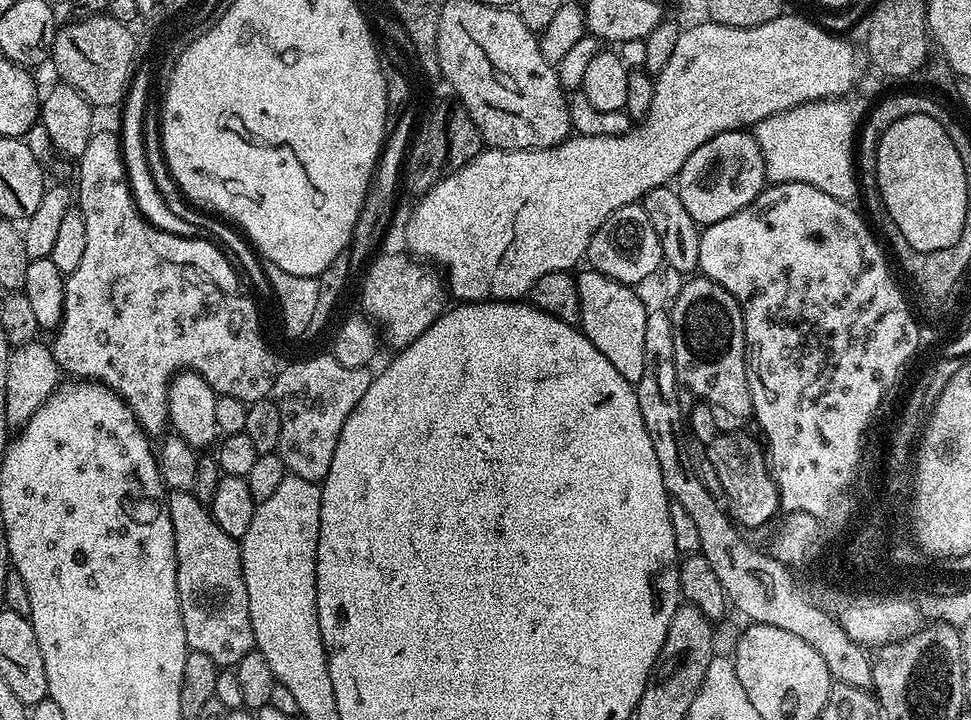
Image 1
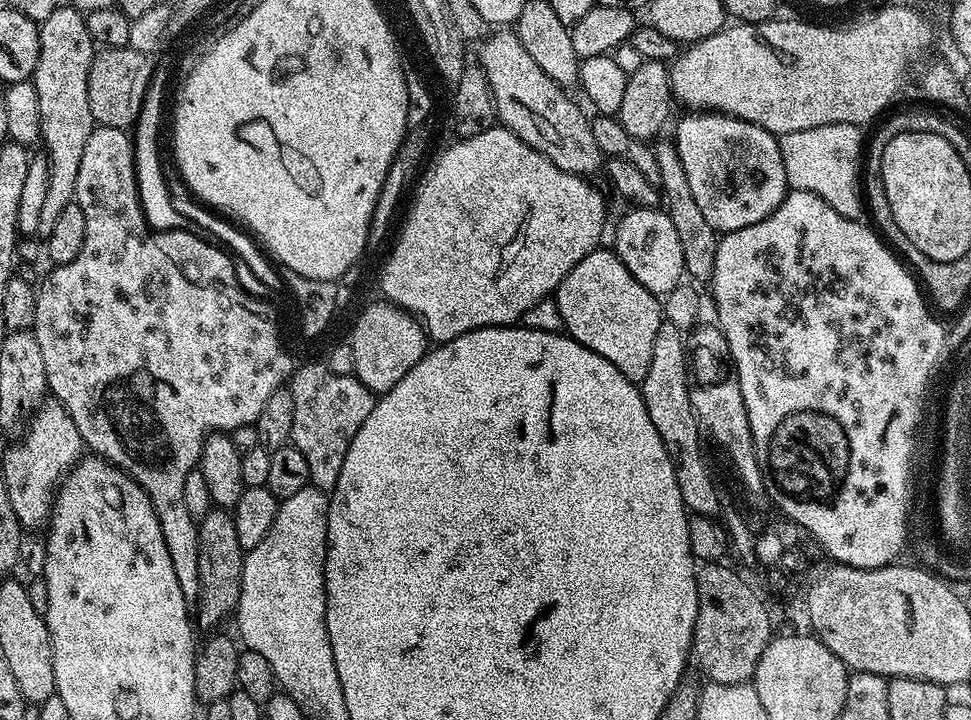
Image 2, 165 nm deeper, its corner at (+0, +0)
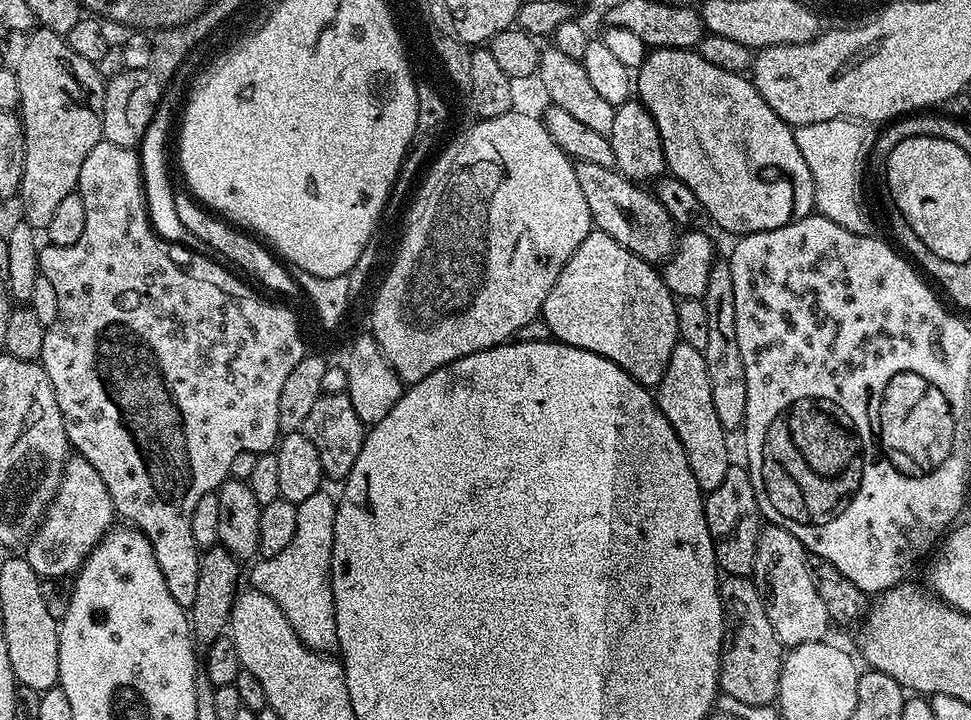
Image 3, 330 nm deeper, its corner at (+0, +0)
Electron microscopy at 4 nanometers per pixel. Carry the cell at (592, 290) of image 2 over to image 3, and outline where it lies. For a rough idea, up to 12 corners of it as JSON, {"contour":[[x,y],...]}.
{"contour":[[593,230],[542,319],[552,339],[659,384],[677,297]]}

